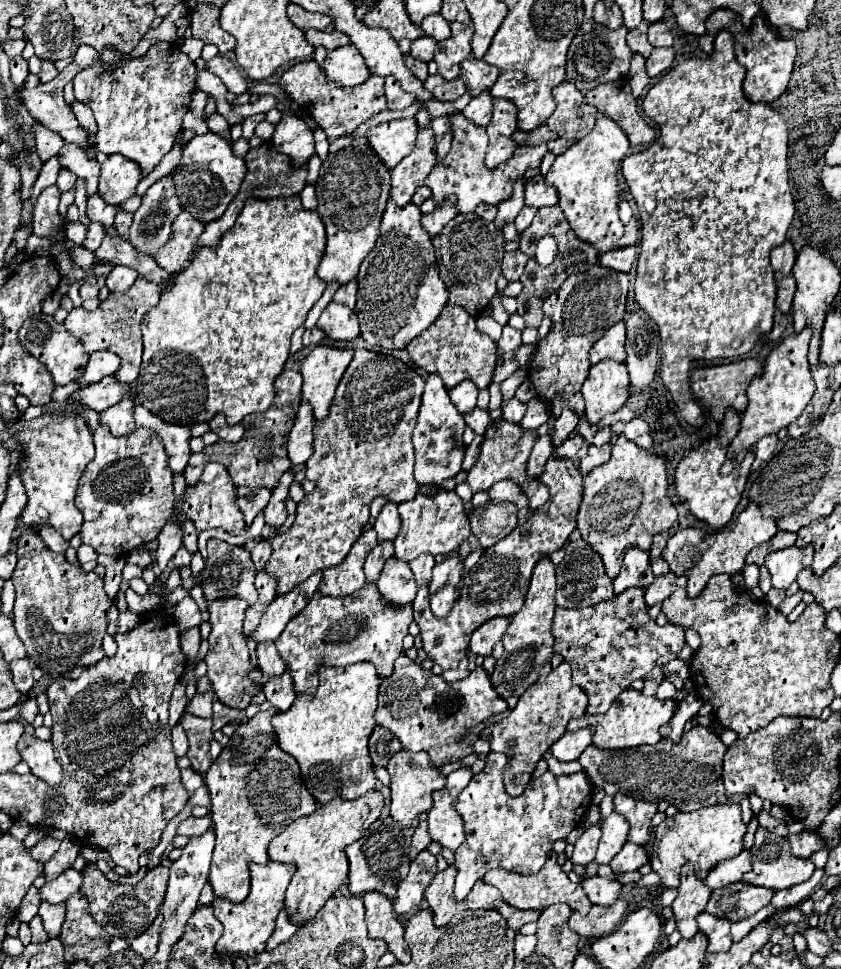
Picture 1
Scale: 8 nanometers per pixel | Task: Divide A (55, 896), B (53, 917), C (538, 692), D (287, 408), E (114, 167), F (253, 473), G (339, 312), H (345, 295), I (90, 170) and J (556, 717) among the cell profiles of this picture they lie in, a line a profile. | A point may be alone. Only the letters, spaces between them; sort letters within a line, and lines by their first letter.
A
B
C J
D F
E
G
H
I

